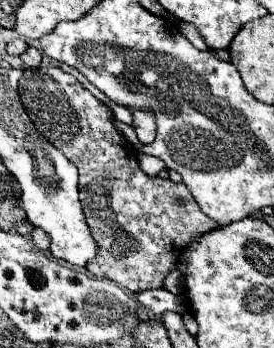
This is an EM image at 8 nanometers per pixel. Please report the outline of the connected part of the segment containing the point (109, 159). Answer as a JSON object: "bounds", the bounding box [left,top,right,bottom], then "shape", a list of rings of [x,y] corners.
{"bounds":[19,67,219,293],"shape":[[[59,67],[25,69],[19,81],[19,93],[25,111],[37,127],[37,131],[49,143],[61,149],[65,157],[79,169],[79,199],[83,203],[85,219],[91,227],[91,233],[99,245],[97,257],[87,265],[89,273],[95,277],[111,279],[133,293],[163,287],[165,275],[171,269],[175,269],[177,259],[187,247],[189,239],[193,235],[207,233],[219,225],[199,209],[199,205],[195,203],[195,199],[183,183],[173,183],[171,179],[163,177],[149,177],[141,171],[141,167],[137,165],[137,151],[115,129],[109,107],[99,103],[73,75],[61,71]]]}

